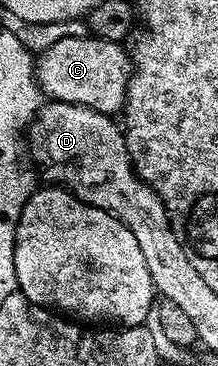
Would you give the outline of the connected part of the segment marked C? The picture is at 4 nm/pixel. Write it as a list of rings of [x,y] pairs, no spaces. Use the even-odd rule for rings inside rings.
[[[69,37],[55,41],[49,49],[38,52],[35,60],[35,79],[48,100],[57,103],[72,103],[93,109],[102,115],[118,116],[127,102],[127,86],[132,77],[131,57],[122,42],[92,37]]]

